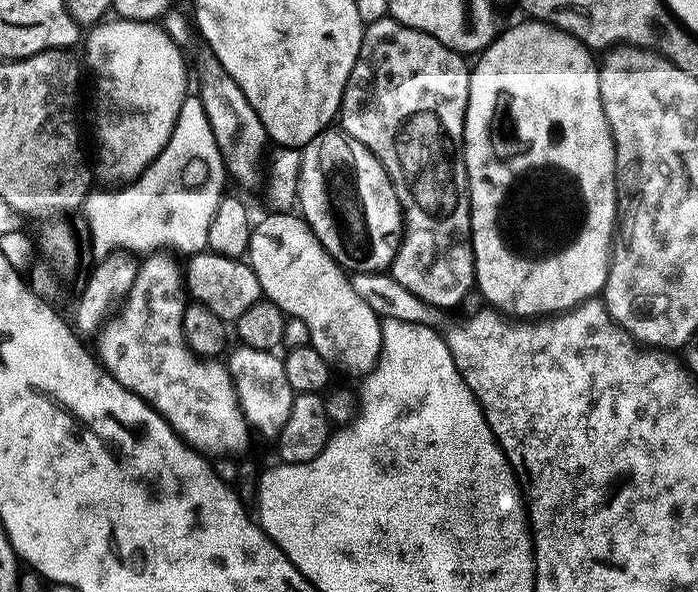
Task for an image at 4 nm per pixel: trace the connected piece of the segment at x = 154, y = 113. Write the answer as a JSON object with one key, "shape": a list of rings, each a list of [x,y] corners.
{"shape":[[[119,18],[110,20],[95,25],[88,36],[86,68],[92,71],[92,80],[96,83],[96,117],[92,120],[92,136],[96,139],[101,178],[132,182],[146,171],[152,160],[158,158],[171,137],[180,107],[190,92],[190,72],[184,69],[181,45],[173,42],[159,23]]]}

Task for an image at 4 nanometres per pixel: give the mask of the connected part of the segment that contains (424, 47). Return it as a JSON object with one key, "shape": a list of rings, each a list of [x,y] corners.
{"shape":[[[383,18],[384,20],[376,20],[373,24],[369,23],[364,30],[364,37],[360,43],[360,49],[358,50],[358,58],[356,59],[356,64],[350,70],[350,76],[344,84],[344,90],[340,93],[340,98],[338,101],[338,107],[340,107],[340,116],[338,112],[338,124],[340,120],[339,127],[344,131],[347,136],[354,138],[358,142],[362,142],[362,146],[366,146],[366,150],[370,150],[374,154],[374,158],[378,158],[378,162],[382,162],[382,166],[386,170],[386,174],[390,178],[390,182],[394,186],[396,191],[396,197],[400,203],[400,209],[404,211],[404,219],[406,221],[406,228],[401,241],[400,248],[396,251],[396,257],[392,260],[392,266],[390,269],[390,274],[398,282],[402,282],[402,286],[406,286],[406,290],[410,290],[410,294],[414,294],[418,299],[424,300],[427,304],[433,304],[434,307],[447,310],[447,308],[452,308],[454,306],[460,306],[463,302],[463,296],[466,295],[467,291],[474,286],[474,281],[476,279],[476,259],[472,256],[472,207],[470,206],[470,198],[468,197],[468,171],[464,165],[464,119],[466,118],[466,106],[468,105],[468,78],[470,75],[470,64],[461,53],[455,52],[453,48],[447,48],[442,42],[438,42],[438,38],[434,38],[430,34],[425,32],[419,32],[413,28],[408,28],[404,24],[399,24],[396,20],[391,18]]]}

